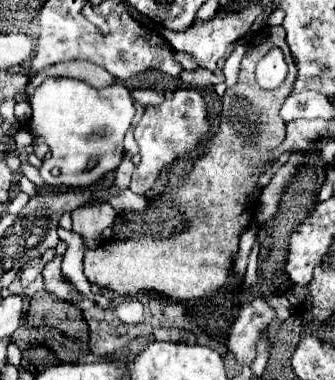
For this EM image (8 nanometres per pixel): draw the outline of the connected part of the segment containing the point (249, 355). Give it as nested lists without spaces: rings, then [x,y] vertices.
[[[255,298],[253,302],[239,308],[227,340],[227,348],[235,356],[237,364],[253,364],[257,358],[257,342],[273,320],[277,320],[277,312],[263,298]]]

